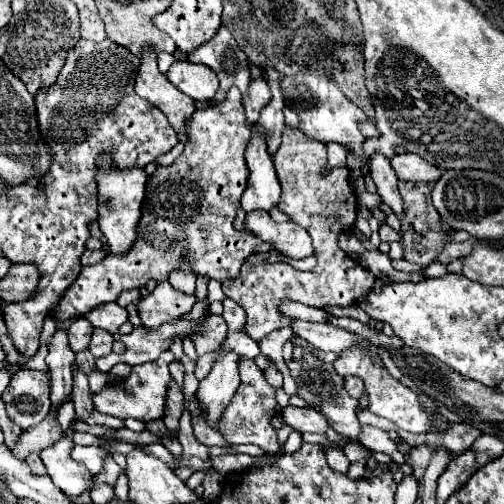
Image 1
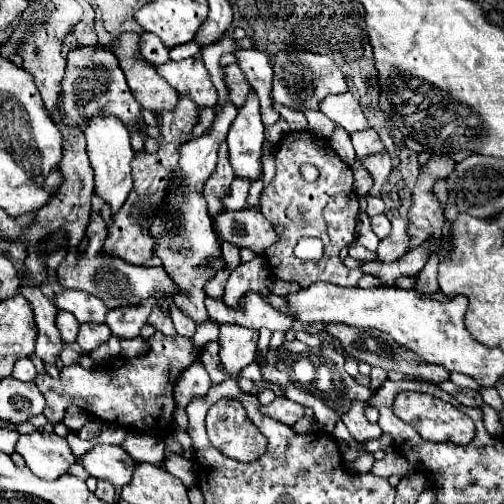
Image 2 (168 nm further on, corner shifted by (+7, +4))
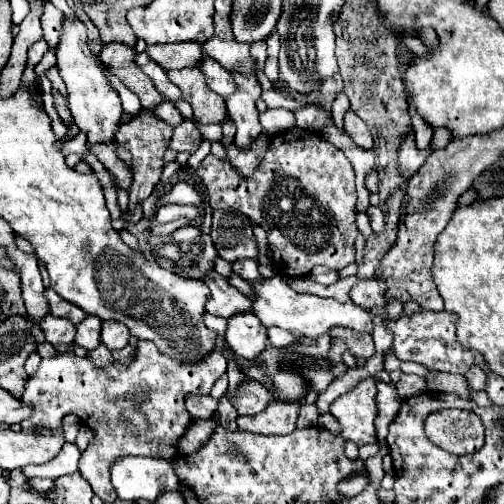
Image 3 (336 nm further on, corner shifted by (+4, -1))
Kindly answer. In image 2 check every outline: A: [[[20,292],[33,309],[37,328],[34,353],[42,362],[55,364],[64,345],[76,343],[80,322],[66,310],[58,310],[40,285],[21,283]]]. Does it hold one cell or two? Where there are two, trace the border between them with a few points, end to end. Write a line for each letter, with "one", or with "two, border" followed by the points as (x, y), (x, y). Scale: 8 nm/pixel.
A: two, border (58, 310), (55, 317), (55, 327), (60, 340), (64, 344)

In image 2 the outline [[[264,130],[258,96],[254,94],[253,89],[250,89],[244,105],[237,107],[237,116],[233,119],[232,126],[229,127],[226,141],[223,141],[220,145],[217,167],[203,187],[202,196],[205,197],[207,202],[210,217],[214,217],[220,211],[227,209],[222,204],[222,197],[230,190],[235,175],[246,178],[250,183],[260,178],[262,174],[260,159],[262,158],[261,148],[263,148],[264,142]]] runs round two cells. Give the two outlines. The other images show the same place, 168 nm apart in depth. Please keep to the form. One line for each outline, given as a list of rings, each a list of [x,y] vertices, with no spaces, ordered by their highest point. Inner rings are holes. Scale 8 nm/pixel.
[[[250,89],[243,106],[237,107],[237,116],[229,127],[226,138],[229,161],[237,177],[255,182],[262,174],[262,149],[264,125],[260,114],[260,102]]]
[[[223,141],[218,153],[217,167],[213,171],[213,175],[207,179],[207,183],[202,191],[202,196],[205,197],[205,201],[208,205],[210,217],[214,217],[214,215],[219,214],[220,211],[227,209],[224,207],[224,204],[222,204],[222,197],[230,190],[235,175],[229,161],[227,141]]]

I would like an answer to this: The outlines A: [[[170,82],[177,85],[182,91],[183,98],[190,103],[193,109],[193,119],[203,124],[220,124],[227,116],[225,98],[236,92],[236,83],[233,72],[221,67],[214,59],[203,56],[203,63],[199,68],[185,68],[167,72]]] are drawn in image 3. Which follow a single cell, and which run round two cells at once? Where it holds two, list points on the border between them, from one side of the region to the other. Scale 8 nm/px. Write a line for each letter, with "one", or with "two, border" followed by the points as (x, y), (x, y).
A: two, border (199, 67), (205, 82), (224, 98)

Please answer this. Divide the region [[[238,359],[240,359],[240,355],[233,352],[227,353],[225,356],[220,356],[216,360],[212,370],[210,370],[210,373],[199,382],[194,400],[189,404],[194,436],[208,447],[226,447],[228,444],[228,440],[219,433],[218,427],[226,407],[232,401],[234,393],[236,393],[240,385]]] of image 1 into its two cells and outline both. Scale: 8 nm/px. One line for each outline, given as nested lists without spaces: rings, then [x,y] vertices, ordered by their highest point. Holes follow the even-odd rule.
[[[233,352],[220,356],[196,390],[194,401],[199,407],[199,416],[213,430],[218,431],[224,411],[240,385],[238,359],[240,355]]]
[[[192,400],[192,403],[189,404],[189,410],[189,412],[192,414],[191,424],[193,426],[193,433],[197,440],[208,447],[227,446],[228,440],[225,437],[222,437],[219,431],[213,430],[213,427],[208,426],[207,421],[203,420],[201,416],[199,416],[199,407],[197,402]]]

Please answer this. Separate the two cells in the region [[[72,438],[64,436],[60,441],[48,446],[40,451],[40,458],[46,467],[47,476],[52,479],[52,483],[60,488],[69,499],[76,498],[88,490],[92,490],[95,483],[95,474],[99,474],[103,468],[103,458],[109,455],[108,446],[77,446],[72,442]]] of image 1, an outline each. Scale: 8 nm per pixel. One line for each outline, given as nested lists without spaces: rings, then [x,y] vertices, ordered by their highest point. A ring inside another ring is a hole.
[[[64,436],[53,446],[41,450],[39,455],[46,467],[47,476],[69,499],[91,491],[96,485],[95,475],[89,473],[86,465],[71,458],[72,447],[75,446],[72,440]]]
[[[77,446],[72,447],[71,458],[75,462],[85,464],[88,468],[89,473],[92,475],[99,474],[103,468],[103,458],[109,455],[108,446]]]

